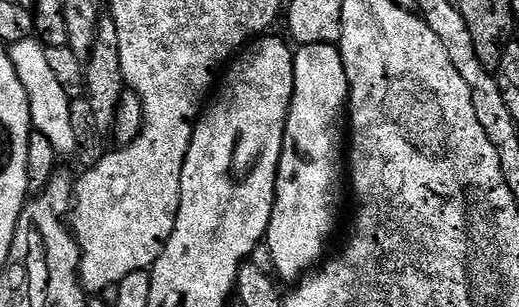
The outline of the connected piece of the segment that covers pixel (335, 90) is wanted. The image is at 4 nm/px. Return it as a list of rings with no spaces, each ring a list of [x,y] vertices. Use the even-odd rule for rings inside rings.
[[[326,41],[294,50],[293,99],[275,180],[273,215],[267,243],[280,282],[295,283],[324,260],[327,240],[339,217],[339,192],[345,189],[345,110],[351,92],[338,44]]]

